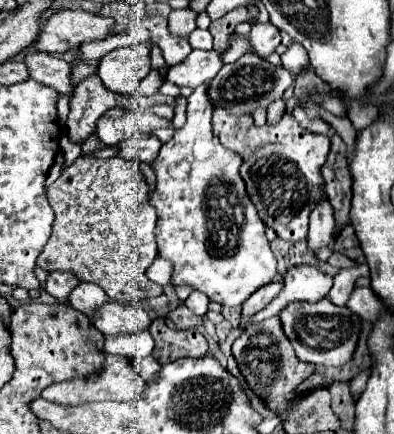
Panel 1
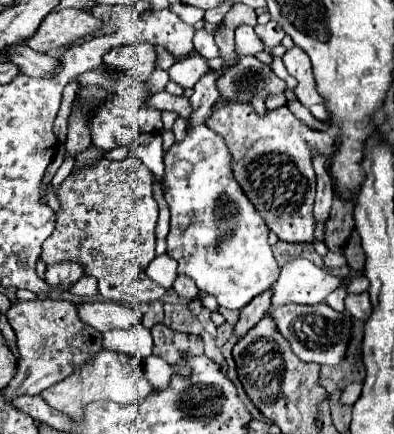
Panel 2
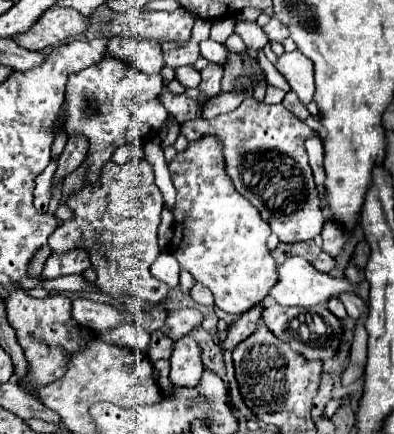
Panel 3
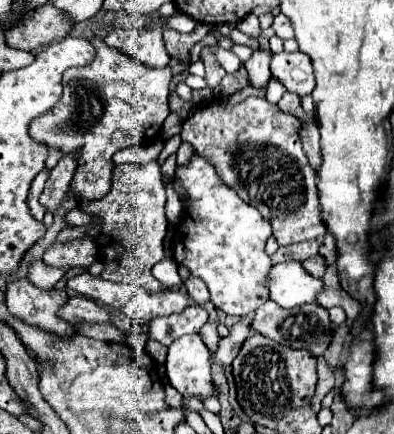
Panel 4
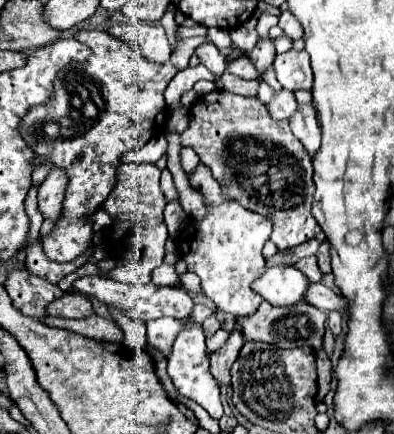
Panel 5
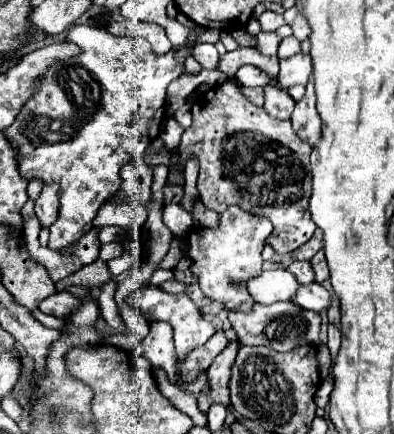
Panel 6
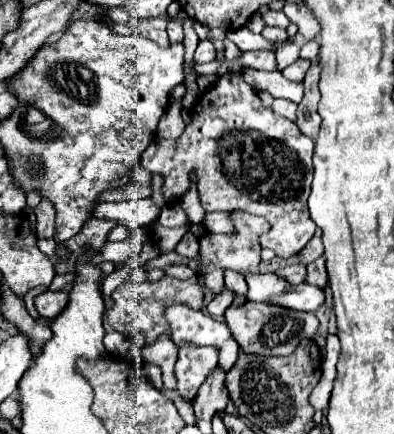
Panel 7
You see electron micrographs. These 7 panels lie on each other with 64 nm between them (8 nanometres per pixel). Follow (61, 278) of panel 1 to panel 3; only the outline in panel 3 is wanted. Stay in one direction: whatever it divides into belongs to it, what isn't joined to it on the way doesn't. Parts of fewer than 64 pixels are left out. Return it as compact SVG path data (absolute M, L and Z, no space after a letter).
M76 248L64 254L50 254L42 274L48 278L58 278L64 274L82 274L90 266L90 254L82 248Z

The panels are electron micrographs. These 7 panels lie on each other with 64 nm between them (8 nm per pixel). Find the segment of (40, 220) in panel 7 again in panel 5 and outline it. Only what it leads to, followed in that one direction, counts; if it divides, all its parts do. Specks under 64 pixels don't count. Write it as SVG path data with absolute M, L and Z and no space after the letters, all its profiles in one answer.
M56 168L48 174L48 178L38 188L38 210L48 220L58 220L62 200L64 200L64 188L68 178L64 172L56 172Z

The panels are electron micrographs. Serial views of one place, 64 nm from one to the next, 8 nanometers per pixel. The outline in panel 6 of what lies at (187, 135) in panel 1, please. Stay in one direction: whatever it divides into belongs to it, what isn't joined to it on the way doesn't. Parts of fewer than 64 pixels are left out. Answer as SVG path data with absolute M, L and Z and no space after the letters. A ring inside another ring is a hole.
M196 44L194 50L192 50L192 56L200 62L202 68L208 68L208 70L216 68L218 58L220 58L214 44ZM230 206L222 214L222 224L218 228L192 228L188 234L190 242L190 270L198 276L202 292L226 304L226 310L248 312L254 300L248 296L246 280L262 272L262 248L264 240L272 232L272 222L242 210L240 206Z

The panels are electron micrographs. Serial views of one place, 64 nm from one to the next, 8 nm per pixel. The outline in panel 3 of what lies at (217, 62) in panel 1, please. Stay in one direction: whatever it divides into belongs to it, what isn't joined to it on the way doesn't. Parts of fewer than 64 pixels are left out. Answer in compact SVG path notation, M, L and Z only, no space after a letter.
M182 66L182 68L176 68L176 80L186 88L198 88L200 72L196 72L194 66Z

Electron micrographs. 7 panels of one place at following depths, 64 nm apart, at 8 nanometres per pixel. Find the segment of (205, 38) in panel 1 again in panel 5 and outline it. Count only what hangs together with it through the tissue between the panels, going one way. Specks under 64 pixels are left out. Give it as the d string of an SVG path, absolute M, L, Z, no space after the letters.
M236 60L236 62L232 62L228 66L228 72L236 74L242 80L260 80L260 74L258 74L258 70L254 68L254 64L250 60Z

